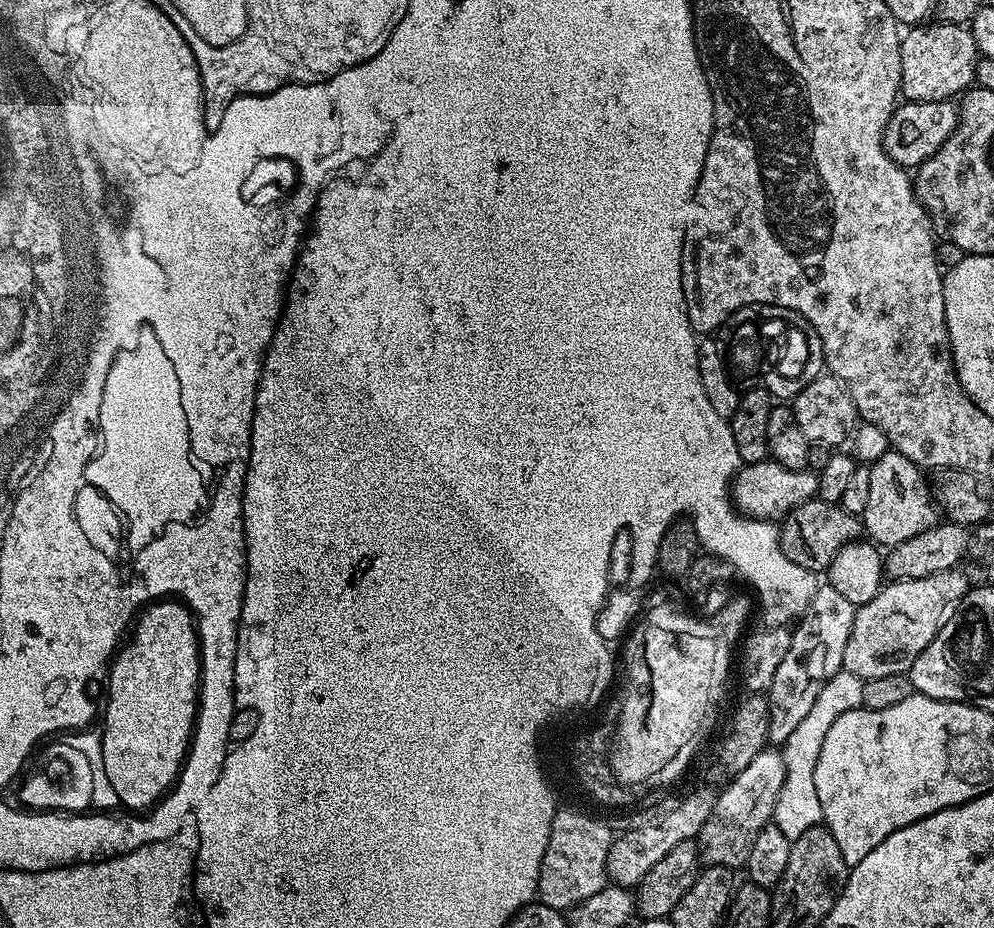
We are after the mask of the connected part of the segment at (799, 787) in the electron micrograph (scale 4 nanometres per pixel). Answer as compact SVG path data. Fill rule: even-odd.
M841 670L834 674L834 678L830 678L826 686L822 686L818 698L814 698L814 706L810 706L806 718L802 718L802 723L782 746L786 778L782 782L782 794L778 794L778 802L774 806L772 820L790 841L802 838L806 830L821 827L824 815L822 802L818 802L818 790L814 786L814 766L822 750L822 738L826 738L826 730L830 730L830 726L834 726L834 722L837 718L842 718L842 714L861 707L863 685L864 681L849 672Z

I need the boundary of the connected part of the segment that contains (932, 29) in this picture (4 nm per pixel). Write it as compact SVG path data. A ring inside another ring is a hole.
M924 22L919 26L909 27L903 33L900 41L902 54L900 86L905 101L952 100L973 87L978 53L971 27L947 22L935 23Z

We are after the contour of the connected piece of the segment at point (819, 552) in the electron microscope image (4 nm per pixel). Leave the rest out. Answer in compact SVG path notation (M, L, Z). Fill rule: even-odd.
M819 498L802 502L793 512L788 513L779 525L782 554L790 562L798 562L807 572L823 573L834 562L838 550L846 546L849 540L861 535L862 524L857 517L851 516L839 504L831 504Z

